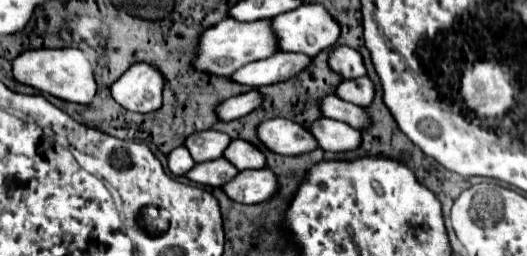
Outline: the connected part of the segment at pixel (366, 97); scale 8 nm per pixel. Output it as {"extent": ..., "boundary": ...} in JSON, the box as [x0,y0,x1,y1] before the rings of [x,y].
{"extent":[334,76,374,106],"boundary":[[[368,76],[356,78],[356,80],[342,80],[334,92],[340,100],[358,104],[358,106],[370,106],[374,96],[374,84]]]}

